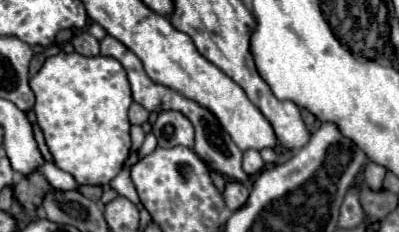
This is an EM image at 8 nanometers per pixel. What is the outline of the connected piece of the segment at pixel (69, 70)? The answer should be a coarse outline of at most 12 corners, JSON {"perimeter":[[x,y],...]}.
{"perimeter":[[58,53],[30,79],[54,165],[110,183],[130,155],[124,67]]}

